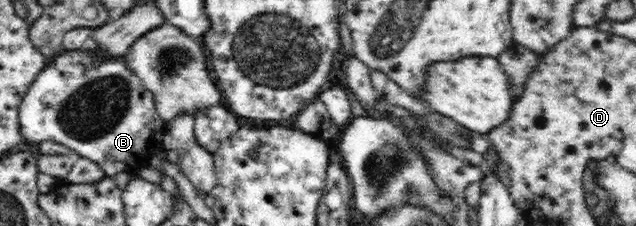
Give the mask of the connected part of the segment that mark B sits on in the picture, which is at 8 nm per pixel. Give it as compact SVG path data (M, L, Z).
M84 50L63 51L58 54L50 66L45 66L45 68L36 75L36 78L30 83L28 90L19 102L17 110L17 129L24 148L31 144L38 144L48 140L54 141L68 147L74 157L80 156L82 158L93 160L96 164L100 165L100 168L104 171L106 176L111 177L120 174L120 172L130 172L131 170L141 167L145 164L145 161L148 160L148 156L152 156L152 154L157 154L162 151L162 136L164 136L166 121L160 116L160 113L158 113L154 100L154 93L152 93L152 91L149 91L142 83L128 84L126 82L128 78L132 78L132 73L132 71L126 68L122 59L93 60L89 51Z

